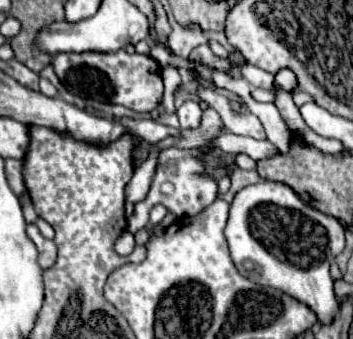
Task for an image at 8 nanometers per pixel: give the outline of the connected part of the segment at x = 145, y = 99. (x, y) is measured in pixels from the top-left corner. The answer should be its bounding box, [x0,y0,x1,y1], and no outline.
[51,49,163,113]

